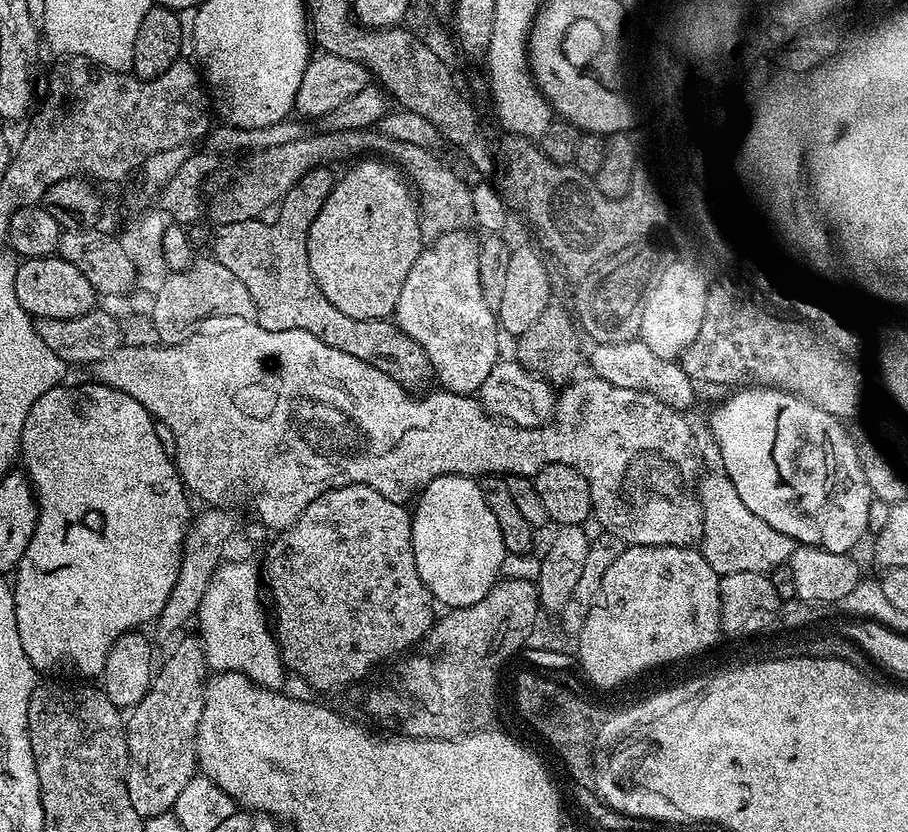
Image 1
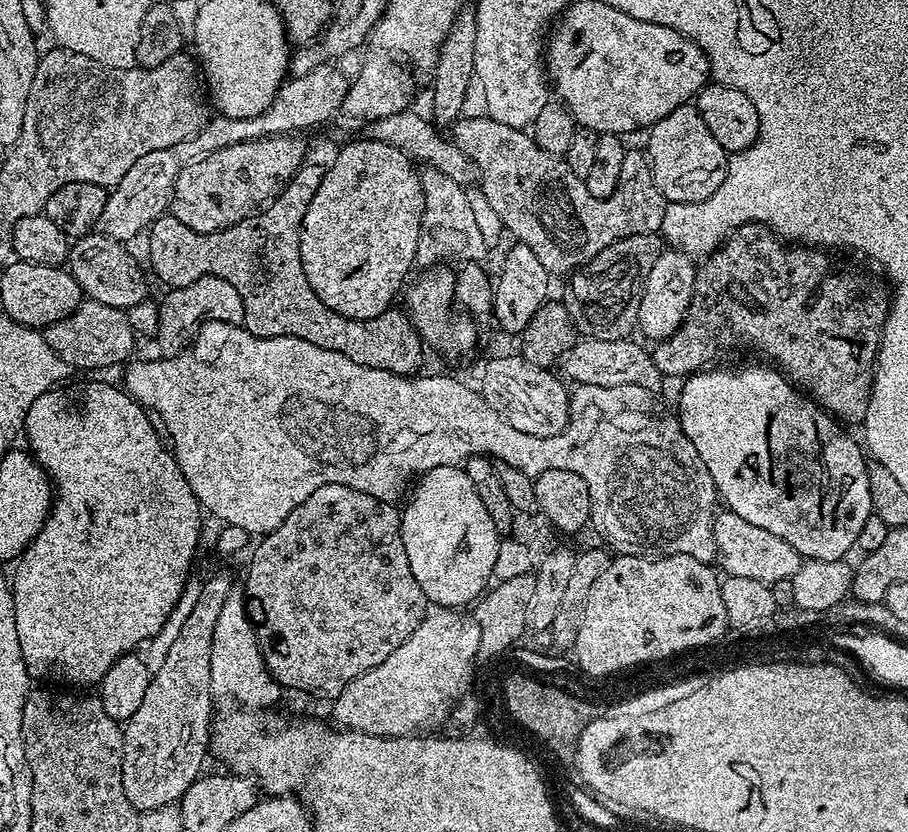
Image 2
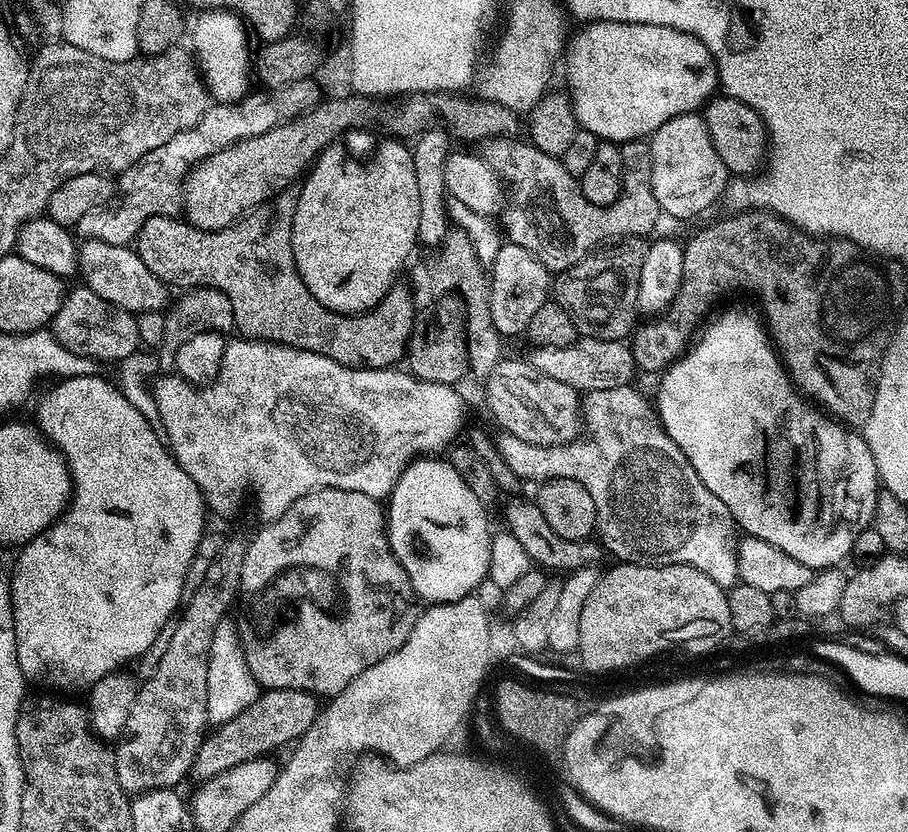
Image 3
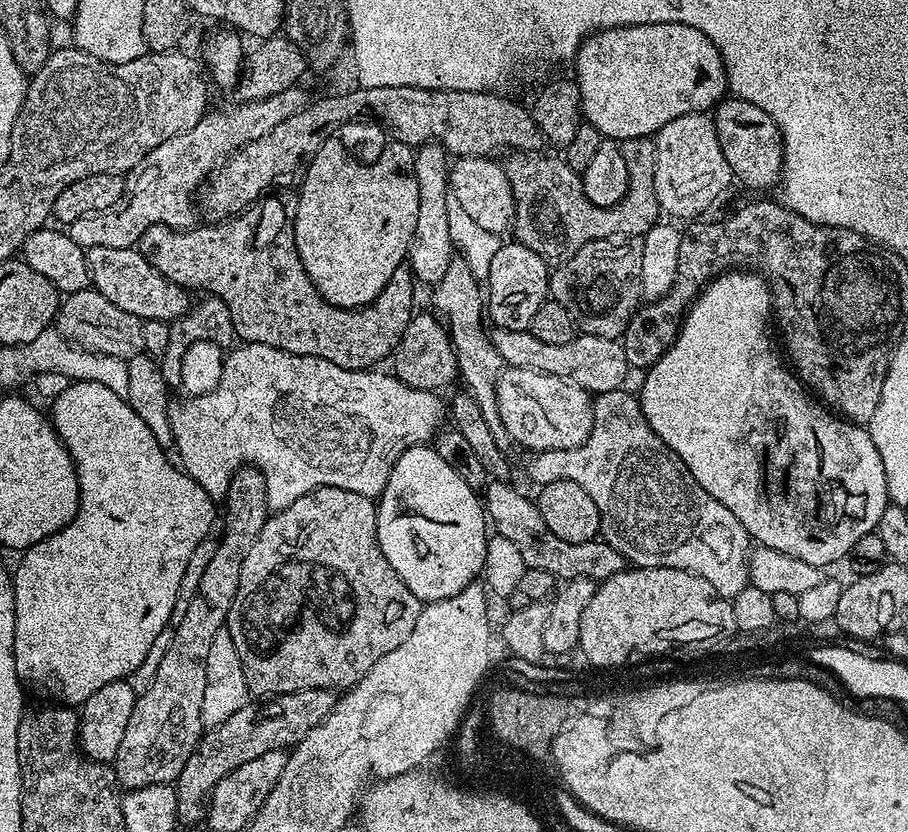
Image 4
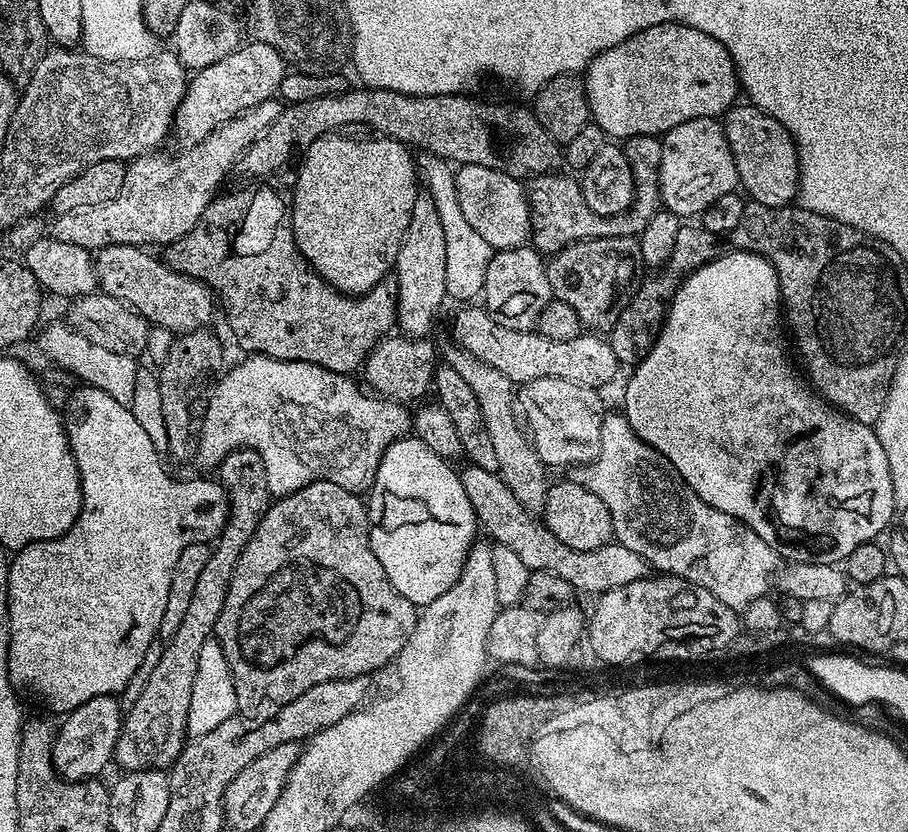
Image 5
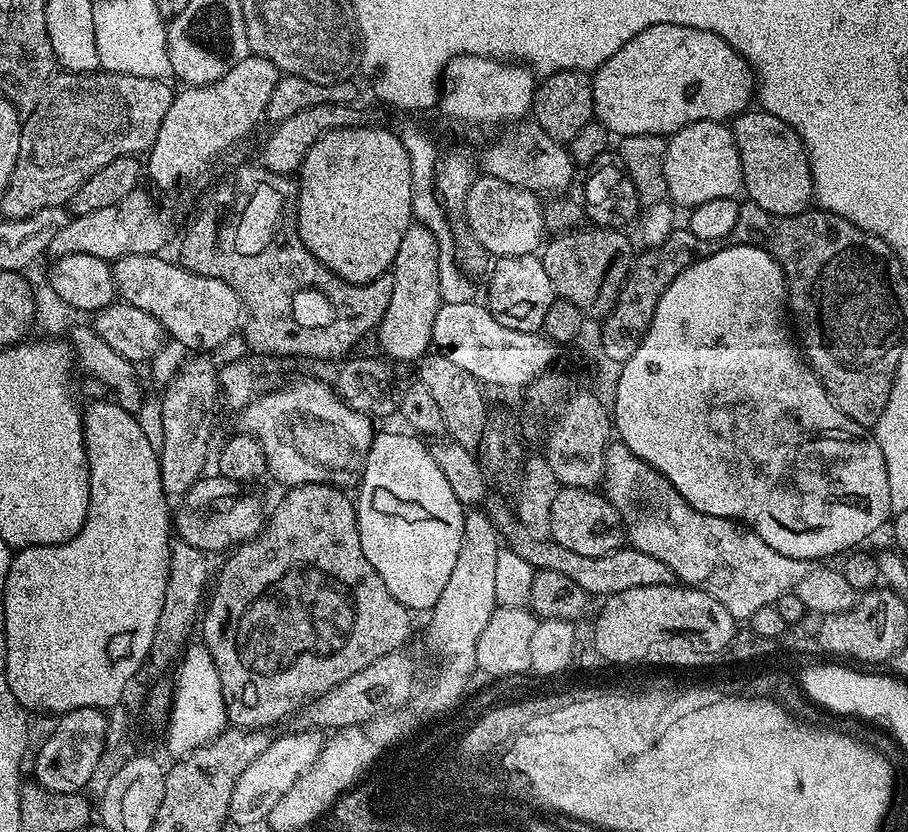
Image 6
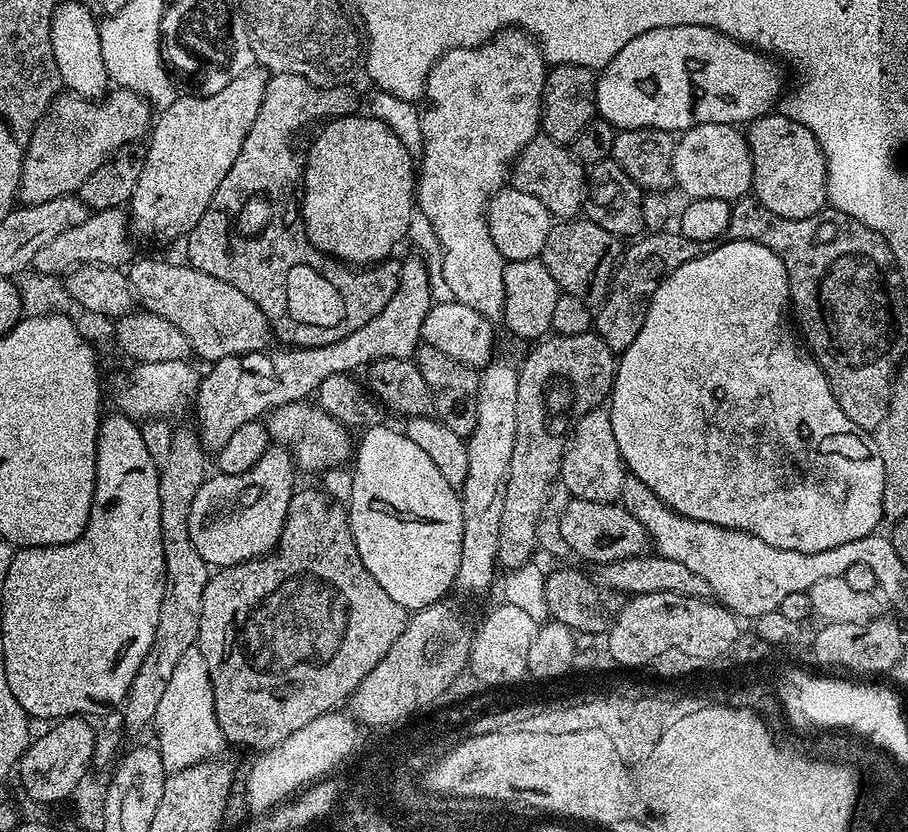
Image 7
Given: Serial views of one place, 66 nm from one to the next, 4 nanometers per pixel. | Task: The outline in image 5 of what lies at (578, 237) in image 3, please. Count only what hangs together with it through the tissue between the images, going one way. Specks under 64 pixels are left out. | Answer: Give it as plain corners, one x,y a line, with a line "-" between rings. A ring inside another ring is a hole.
630,136
623,141
622,147
626,158
630,162
630,170
634,178
634,198
632,207
627,208
617,216
603,216
594,214
590,206
586,206
586,198
580,192
579,179
560,174
545,174
531,177
527,185
528,202
534,202
536,220
531,224
530,244
537,252
545,254
549,249
559,249
568,244
568,240
585,237
588,240
596,238
610,238
611,236
639,237
643,230
654,218
656,212
661,211
660,203
660,162
662,160
661,137
658,136
-
571,178
573,180
571,180
-
584,216
592,224
584,224

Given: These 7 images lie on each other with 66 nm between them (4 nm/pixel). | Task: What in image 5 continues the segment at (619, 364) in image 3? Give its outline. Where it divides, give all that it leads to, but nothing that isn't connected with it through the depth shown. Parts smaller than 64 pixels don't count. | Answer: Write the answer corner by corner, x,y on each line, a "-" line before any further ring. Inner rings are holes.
464,306
460,313
452,320
452,336
461,349
464,349
474,359
480,359
488,363
494,369
500,371
506,378
512,380
513,385
519,386
525,380
534,378
566,378
566,382
578,382
582,386
590,386
597,390
603,389
603,384
608,384
616,376
618,362
614,358
614,350
610,350
607,339
596,334
582,334
578,338
570,338
566,342
554,342
554,338
546,338
535,330
510,330
510,326
501,326
490,318
483,307

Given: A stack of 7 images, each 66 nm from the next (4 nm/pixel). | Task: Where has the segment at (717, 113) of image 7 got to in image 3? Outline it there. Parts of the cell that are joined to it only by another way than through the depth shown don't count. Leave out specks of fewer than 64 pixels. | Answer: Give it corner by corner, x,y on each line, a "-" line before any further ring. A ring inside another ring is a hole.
593,19
581,32
573,31
562,56
562,70
568,75
573,114
579,127
590,130
604,142
627,142
651,137
670,118
687,112
699,113
718,88
716,61
694,34
657,24
623,24

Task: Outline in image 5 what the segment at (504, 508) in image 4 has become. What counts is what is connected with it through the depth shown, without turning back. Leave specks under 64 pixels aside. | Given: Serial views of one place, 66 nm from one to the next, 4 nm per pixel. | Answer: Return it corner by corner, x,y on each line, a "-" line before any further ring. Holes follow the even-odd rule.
468,464
465,469
460,472
460,481
466,490
466,498
470,498
472,503
477,525
483,531
485,528
493,536
491,539
495,543
514,550
529,572
558,574
558,578
570,582
570,586
577,593
593,594
626,586
649,575
647,562
639,554
634,554
634,550
626,550
626,546
621,544
613,542
598,546
598,550
573,550
571,546
566,546
566,542
554,538
548,527
524,508
500,475
490,470
482,470
473,464

